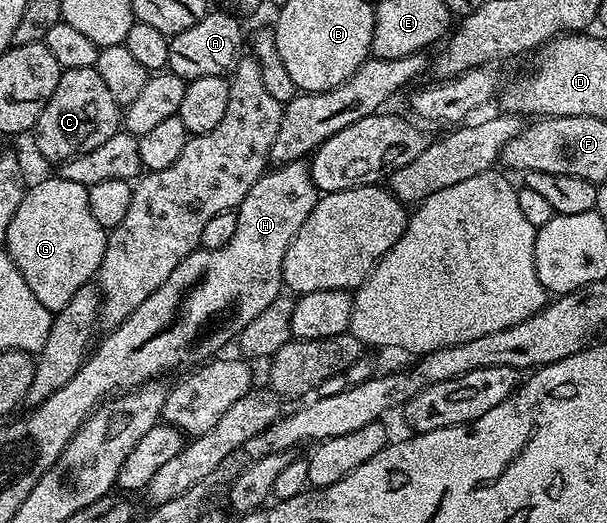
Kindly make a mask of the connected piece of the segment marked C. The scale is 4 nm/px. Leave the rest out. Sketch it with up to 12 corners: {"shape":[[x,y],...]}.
{"shape":[[97,67],[65,69],[34,122],[50,163],[120,130]]}

